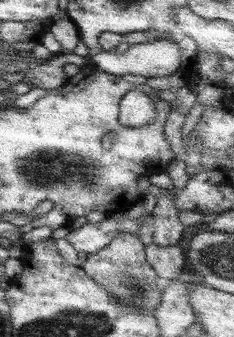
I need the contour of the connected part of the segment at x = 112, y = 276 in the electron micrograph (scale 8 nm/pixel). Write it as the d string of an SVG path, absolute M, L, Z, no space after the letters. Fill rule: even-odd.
M119 232L103 248L93 254L86 254L79 265L95 284L116 298L122 308L152 314L158 307L162 290L157 285L158 276L144 257L144 247L137 235Z

